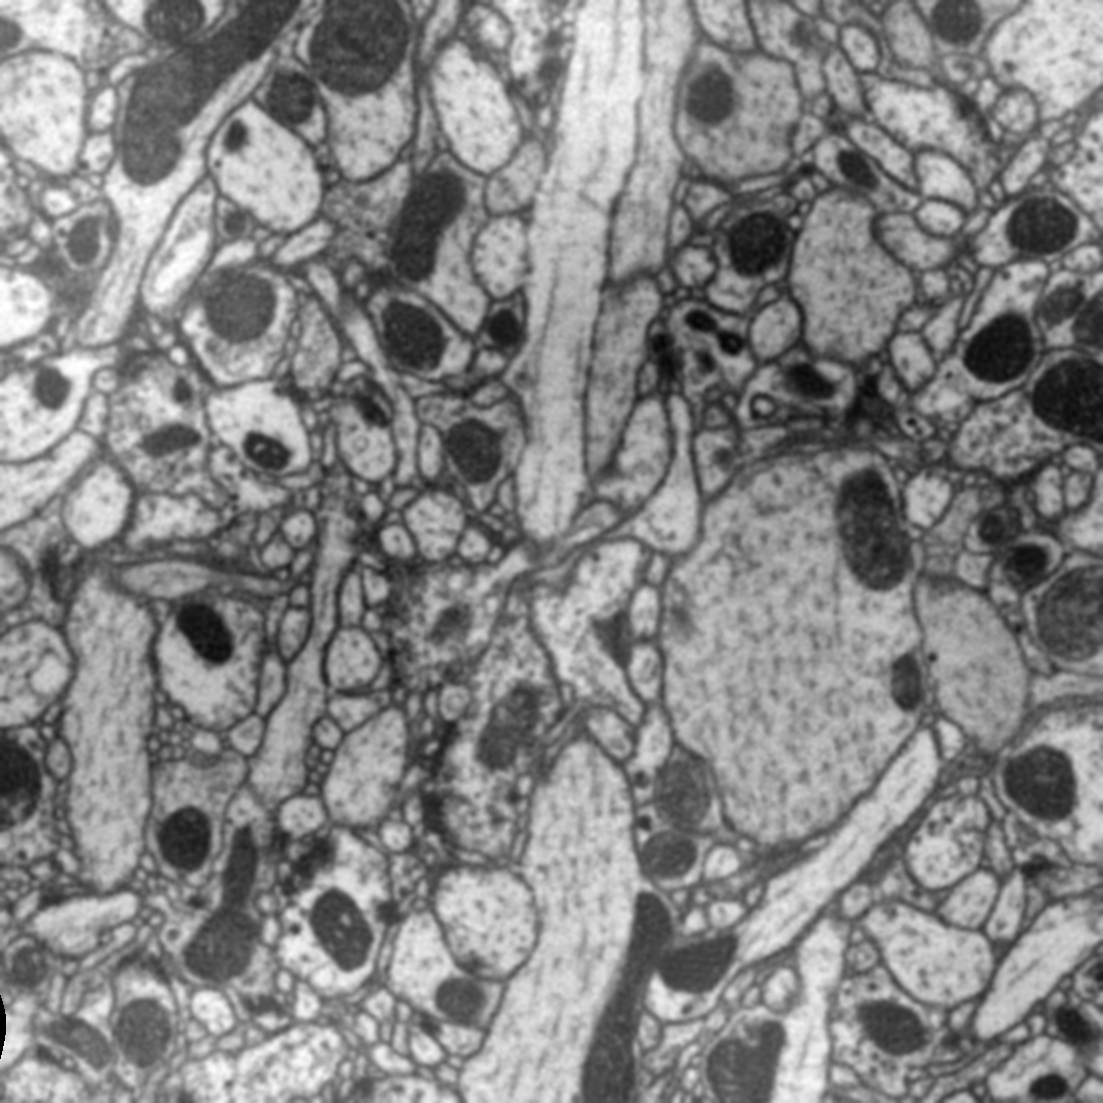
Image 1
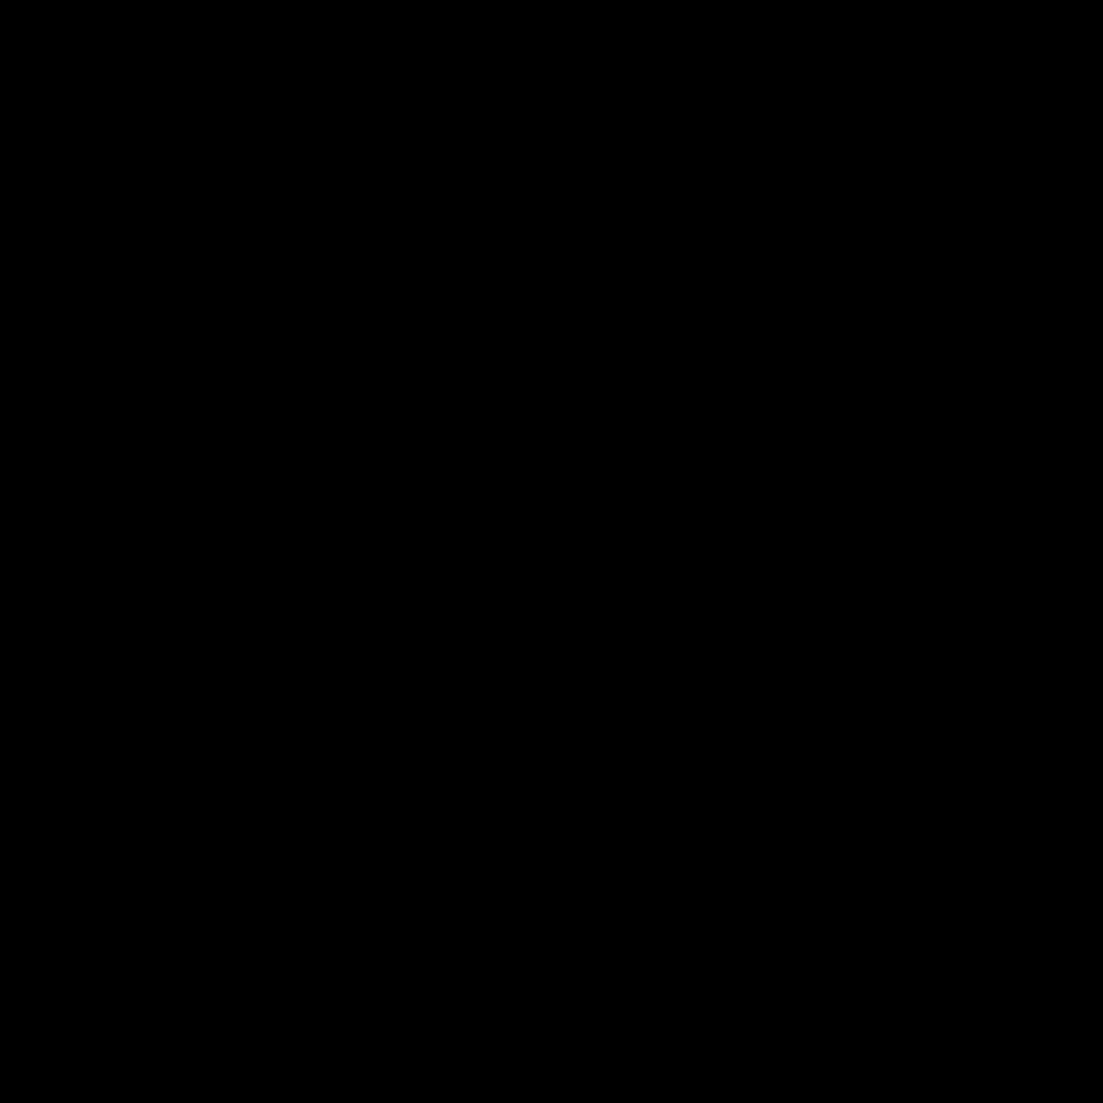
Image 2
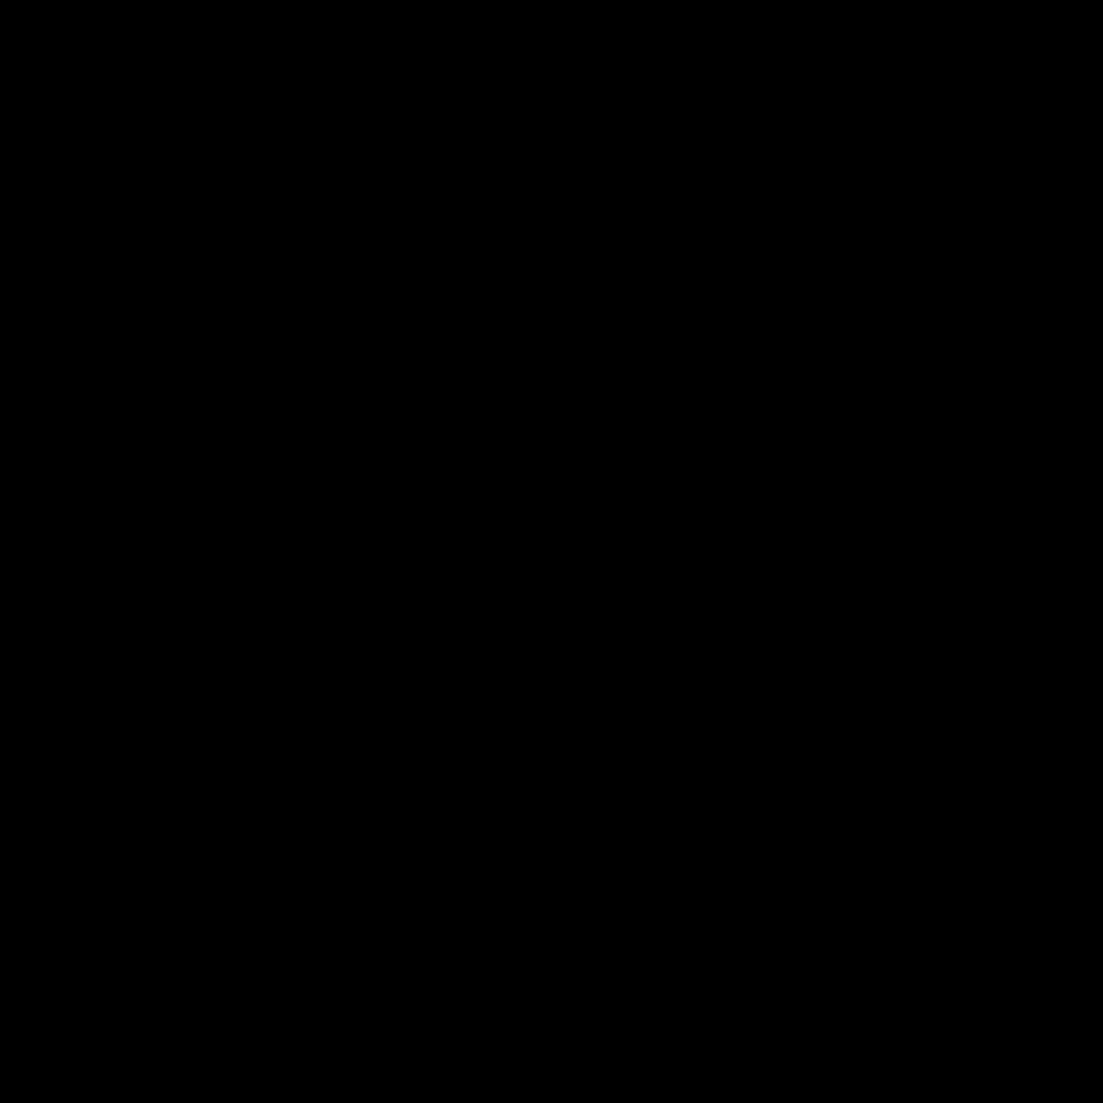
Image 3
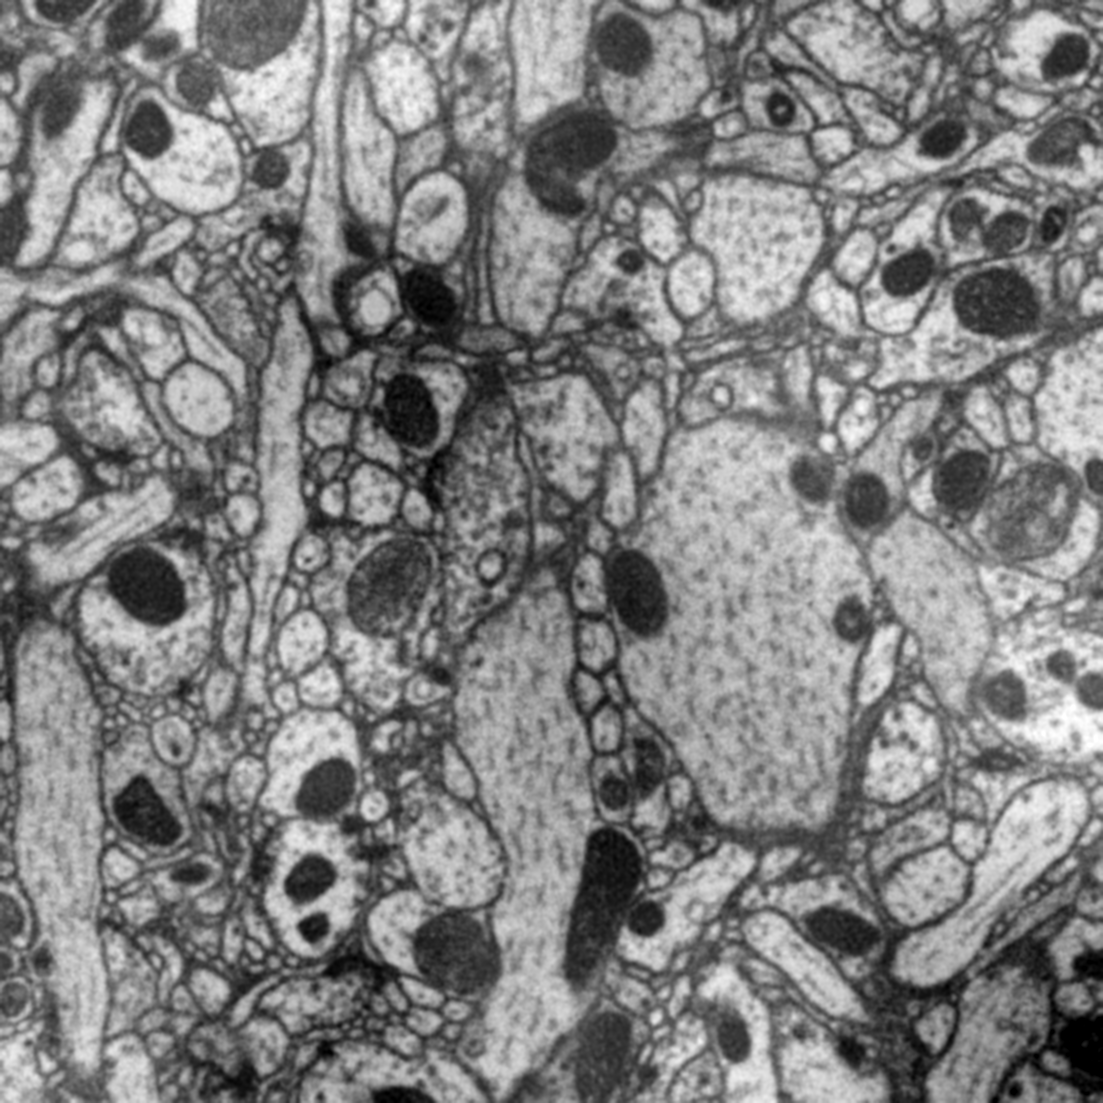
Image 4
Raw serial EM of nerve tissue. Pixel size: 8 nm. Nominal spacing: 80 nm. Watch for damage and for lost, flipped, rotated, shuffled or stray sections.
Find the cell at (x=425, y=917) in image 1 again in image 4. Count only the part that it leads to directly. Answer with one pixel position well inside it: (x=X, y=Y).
(x=453, y=950)

